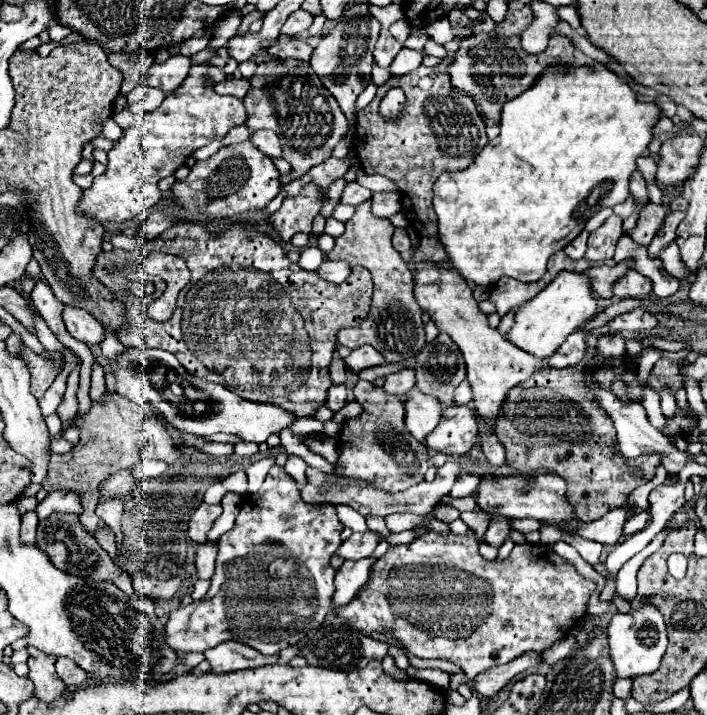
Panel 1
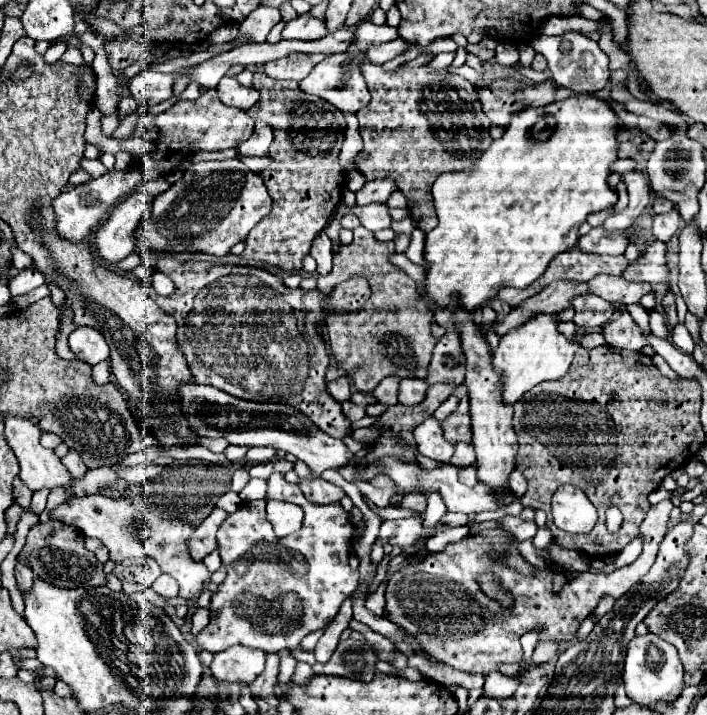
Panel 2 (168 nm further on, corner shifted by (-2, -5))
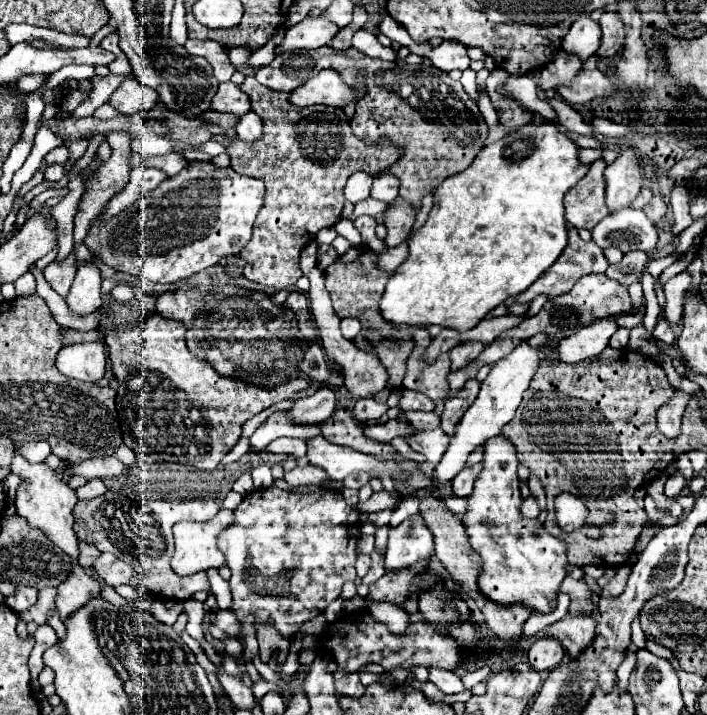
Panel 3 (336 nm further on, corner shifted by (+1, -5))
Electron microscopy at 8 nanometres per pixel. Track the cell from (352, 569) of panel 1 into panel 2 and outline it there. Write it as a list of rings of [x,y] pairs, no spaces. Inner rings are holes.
[[[284,656],[282,662],[280,662],[280,674],[278,674],[278,680],[280,680],[280,682],[288,682],[288,680],[292,678],[294,670],[296,670],[296,664],[298,664],[296,658]]]

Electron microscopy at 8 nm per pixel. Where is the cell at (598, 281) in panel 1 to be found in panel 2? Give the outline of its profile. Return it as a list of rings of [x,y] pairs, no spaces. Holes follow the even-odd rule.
[[[554,280],[548,284],[540,294],[528,298],[526,302],[518,304],[504,320],[496,322],[494,330],[502,336],[506,330],[512,330],[514,326],[520,326],[524,318],[530,318],[530,314],[538,312],[562,312],[572,306],[572,300],[576,296],[588,296],[588,282],[572,282],[572,280]]]

